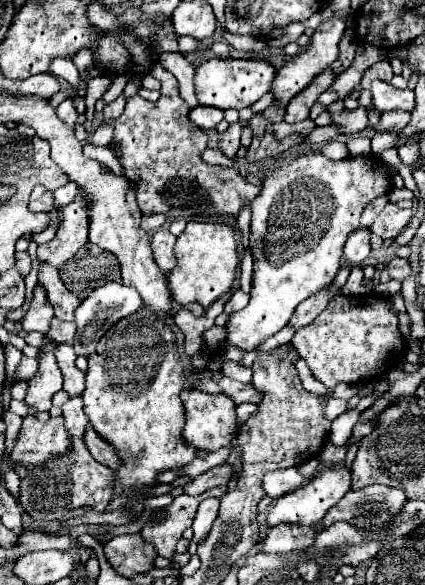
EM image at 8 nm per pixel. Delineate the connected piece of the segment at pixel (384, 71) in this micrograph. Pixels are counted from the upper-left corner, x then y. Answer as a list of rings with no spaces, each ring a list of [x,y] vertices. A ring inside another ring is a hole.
[[[377,61],[371,69],[367,69],[365,73],[363,73],[363,79],[361,79],[361,87],[363,89],[371,89],[371,83],[373,81],[391,81],[391,77],[393,77],[393,69],[391,69],[391,65],[389,65],[389,61]]]

